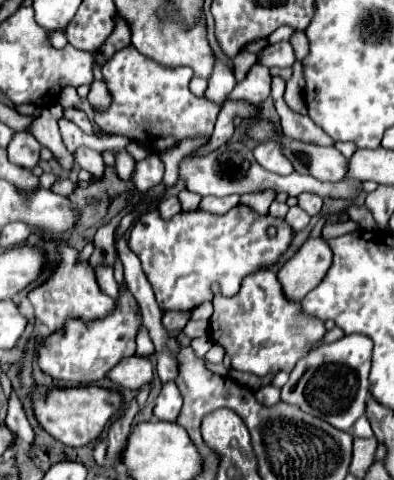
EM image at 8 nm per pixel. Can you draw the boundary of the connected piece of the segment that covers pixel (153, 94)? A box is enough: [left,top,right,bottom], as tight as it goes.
[95,46,219,154]

